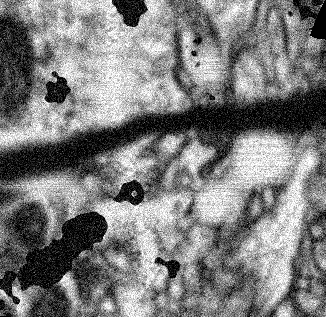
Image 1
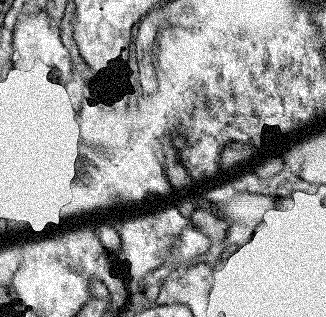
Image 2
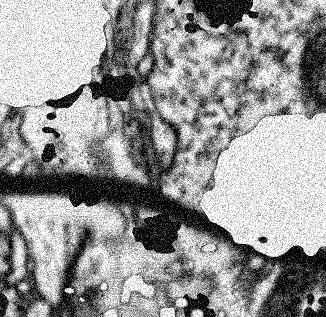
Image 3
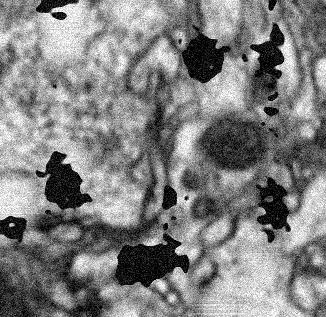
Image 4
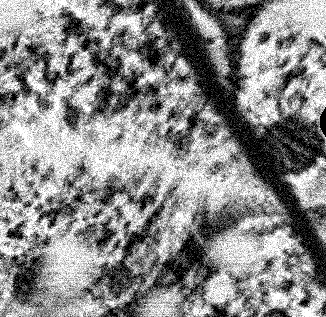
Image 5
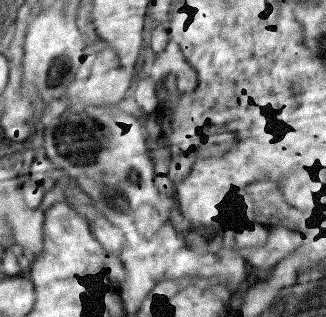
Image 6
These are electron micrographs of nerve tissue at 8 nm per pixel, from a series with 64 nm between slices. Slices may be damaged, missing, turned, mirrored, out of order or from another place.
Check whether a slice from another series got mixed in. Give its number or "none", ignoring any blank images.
5

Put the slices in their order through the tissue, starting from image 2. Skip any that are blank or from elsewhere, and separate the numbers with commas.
2, 6, 4, 3, 1

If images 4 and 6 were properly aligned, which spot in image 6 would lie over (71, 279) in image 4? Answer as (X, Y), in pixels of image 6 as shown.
(244, 290)

